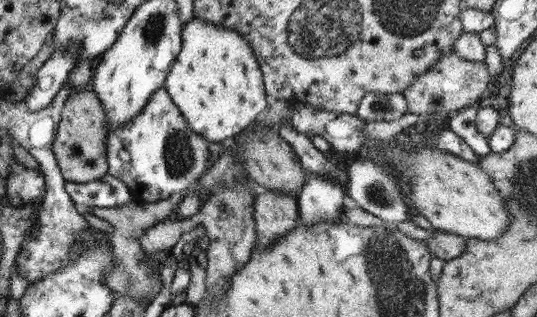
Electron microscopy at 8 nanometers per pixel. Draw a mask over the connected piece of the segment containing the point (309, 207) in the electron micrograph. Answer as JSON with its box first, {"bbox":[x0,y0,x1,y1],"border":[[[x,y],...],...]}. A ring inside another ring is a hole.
{"bbox":[296,172,344,225],"border":[[[306,172],[306,183],[296,195],[298,220],[304,225],[342,220],[342,199],[344,188],[336,181]]]}

